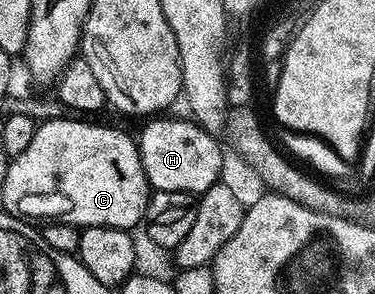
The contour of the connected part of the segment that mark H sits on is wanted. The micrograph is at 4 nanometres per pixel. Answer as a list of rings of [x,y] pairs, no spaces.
[[[169,117],[150,118],[141,131],[141,139],[139,135],[141,160],[150,188],[153,191],[182,191],[200,197],[221,178],[222,144],[217,144],[214,136],[196,121],[165,118]]]

